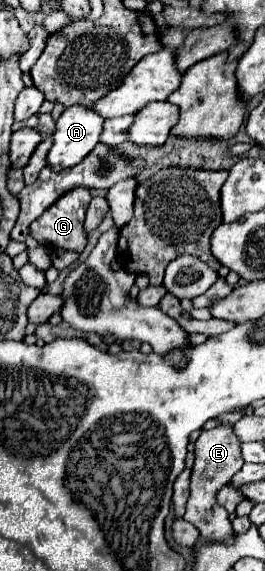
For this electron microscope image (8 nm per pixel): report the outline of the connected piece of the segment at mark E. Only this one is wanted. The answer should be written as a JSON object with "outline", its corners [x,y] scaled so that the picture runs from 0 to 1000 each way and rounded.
{"outline":[[[823,744],[792,755],[762,755],[732,779],[732,818],[717,832],[717,870],[702,881],[694,909],[725,916],[777,947],[853,947],[875,940],[875,919],[860,912],[853,891],[815,877],[815,863],[868,846],[868,835],[906,825],[921,814],[906,800],[906,769],[883,762],[875,748]]]}

